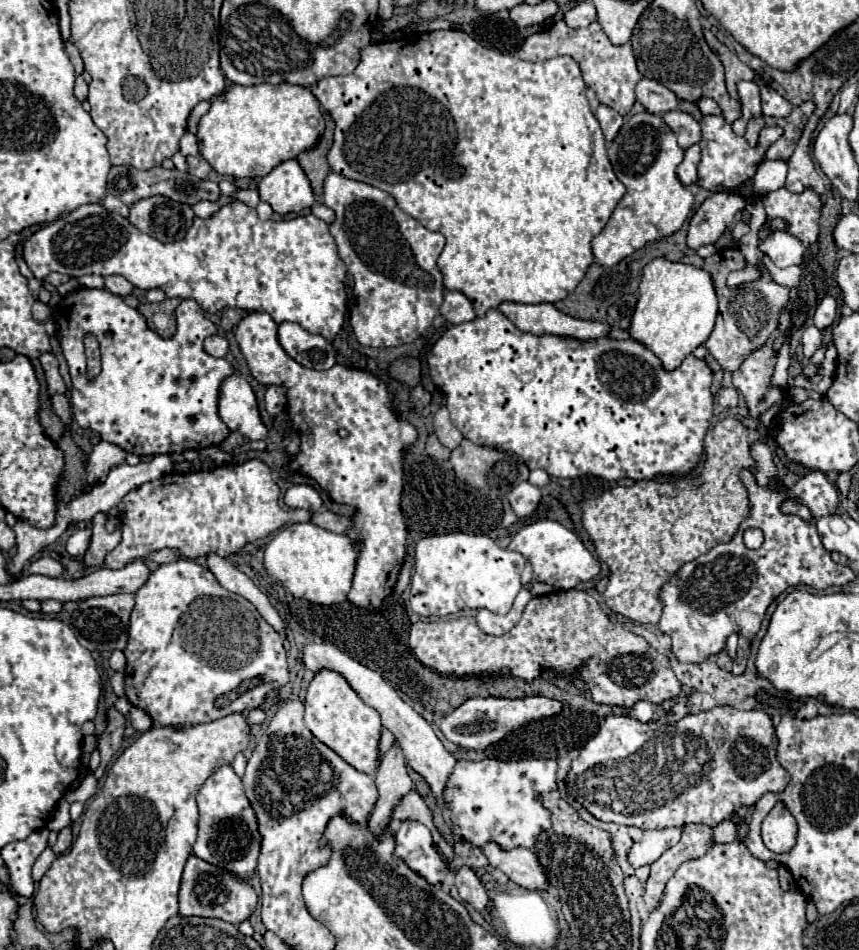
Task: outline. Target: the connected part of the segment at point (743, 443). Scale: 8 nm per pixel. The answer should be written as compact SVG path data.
M738 418L718 420L706 434L706 462L700 476L682 476L674 482L642 480L634 486L616 486L598 498L582 502L582 522L600 560L610 568L604 602L618 614L658 624L662 616L662 586L690 560L722 542L730 542L742 520L750 516L748 492L740 480L742 468L752 468L750 448L766 436L746 428Z

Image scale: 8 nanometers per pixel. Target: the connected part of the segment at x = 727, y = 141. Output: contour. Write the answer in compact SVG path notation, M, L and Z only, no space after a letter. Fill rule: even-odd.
M704 116L702 122L702 140L700 140L700 148L702 148L702 160L700 160L700 182L698 186L716 192L720 184L724 186L740 186L744 184L748 178L754 176L758 164L764 158L764 150L776 142L776 138L780 138L780 126L772 126L772 128L764 128L760 132L760 140L758 146L752 148L748 146L748 142L742 136L736 136L732 132L732 126L722 118L722 116Z

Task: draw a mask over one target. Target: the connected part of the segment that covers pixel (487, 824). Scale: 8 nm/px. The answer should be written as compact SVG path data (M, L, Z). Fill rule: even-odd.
M458 760L442 792L442 800L450 808L454 834L478 848L482 848L486 842L494 842L502 850L512 850L516 846L532 850L538 836L552 826L550 810L544 808L538 796L558 788L556 772L556 760Z

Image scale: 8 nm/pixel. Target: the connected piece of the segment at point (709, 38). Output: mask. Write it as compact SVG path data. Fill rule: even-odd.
M704 30L704 36L706 36L706 42L712 48L712 52L718 54L720 60L722 60L722 64L724 64L724 70L726 70L726 88L728 88L730 96L734 100L738 100L736 84L740 80L754 80L754 70L748 68L744 62L740 62L734 50L730 50L722 42L718 42L718 38L710 30Z

